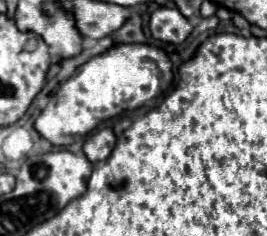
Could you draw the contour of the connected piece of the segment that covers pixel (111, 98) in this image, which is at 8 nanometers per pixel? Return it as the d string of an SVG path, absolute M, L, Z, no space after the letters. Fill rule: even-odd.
M114 45L102 55L80 65L76 73L60 83L48 107L34 121L34 129L52 145L66 147L78 137L88 135L100 123L120 115L122 111L142 107L172 83L172 63L168 55L154 45Z

